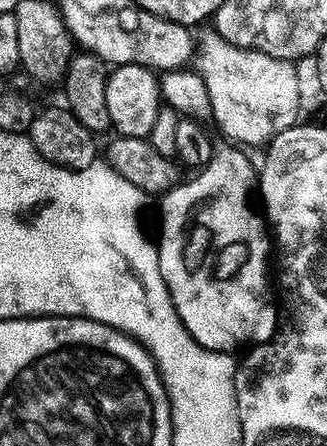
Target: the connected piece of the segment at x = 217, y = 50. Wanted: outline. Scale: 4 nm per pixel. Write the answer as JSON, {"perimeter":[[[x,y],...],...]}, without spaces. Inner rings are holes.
{"perimeter":[[[218,43],[220,45],[206,45],[201,46],[200,52],[197,54],[196,65],[197,72],[201,74],[204,83],[207,85],[208,96],[211,99],[211,113],[213,124],[218,124],[218,129],[223,133],[223,138],[229,139],[231,142],[237,143],[239,146],[247,147],[246,145],[259,145],[265,146],[271,141],[276,134],[285,129],[290,129],[299,120],[298,108],[302,105],[302,85],[298,82],[298,73],[296,70],[295,62],[285,61],[284,59],[276,59],[272,55],[264,55],[258,49],[242,49],[239,45]]]}

